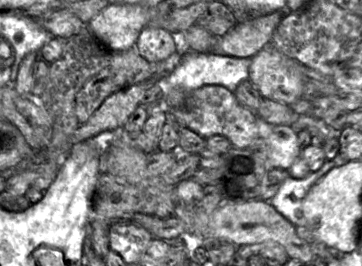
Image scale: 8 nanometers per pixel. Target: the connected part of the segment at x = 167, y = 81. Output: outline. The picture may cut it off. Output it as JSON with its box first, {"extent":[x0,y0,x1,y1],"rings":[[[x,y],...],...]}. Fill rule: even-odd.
{"extent":[159,51,251,95],"rings":[[[192,51],[167,77],[159,80],[163,95],[173,87],[194,90],[206,84],[222,85],[234,92],[240,82],[249,79],[251,58]]]}

